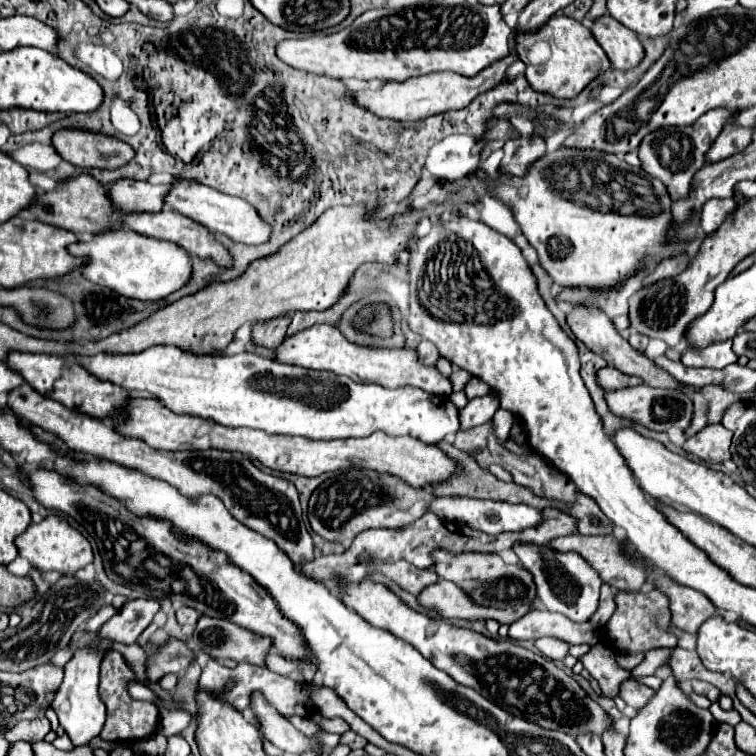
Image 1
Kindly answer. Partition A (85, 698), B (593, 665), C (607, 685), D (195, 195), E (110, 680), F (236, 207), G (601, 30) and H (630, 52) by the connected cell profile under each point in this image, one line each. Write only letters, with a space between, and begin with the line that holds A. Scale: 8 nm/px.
A
B C
D F
E
G H

